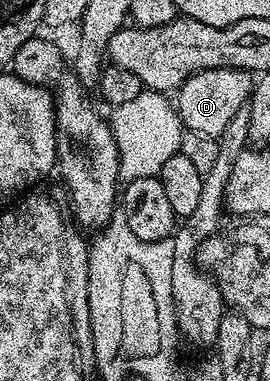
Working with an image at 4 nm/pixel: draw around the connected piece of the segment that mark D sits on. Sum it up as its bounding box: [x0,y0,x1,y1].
[174,69,253,139]

